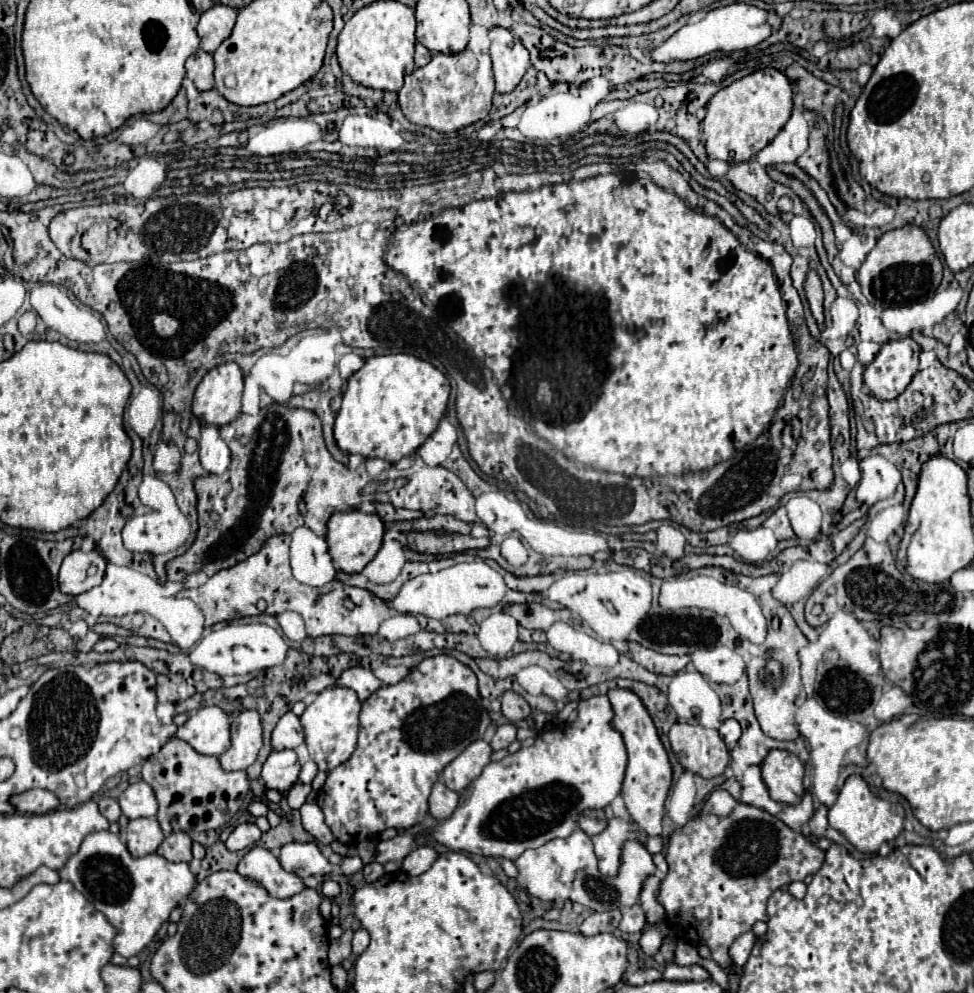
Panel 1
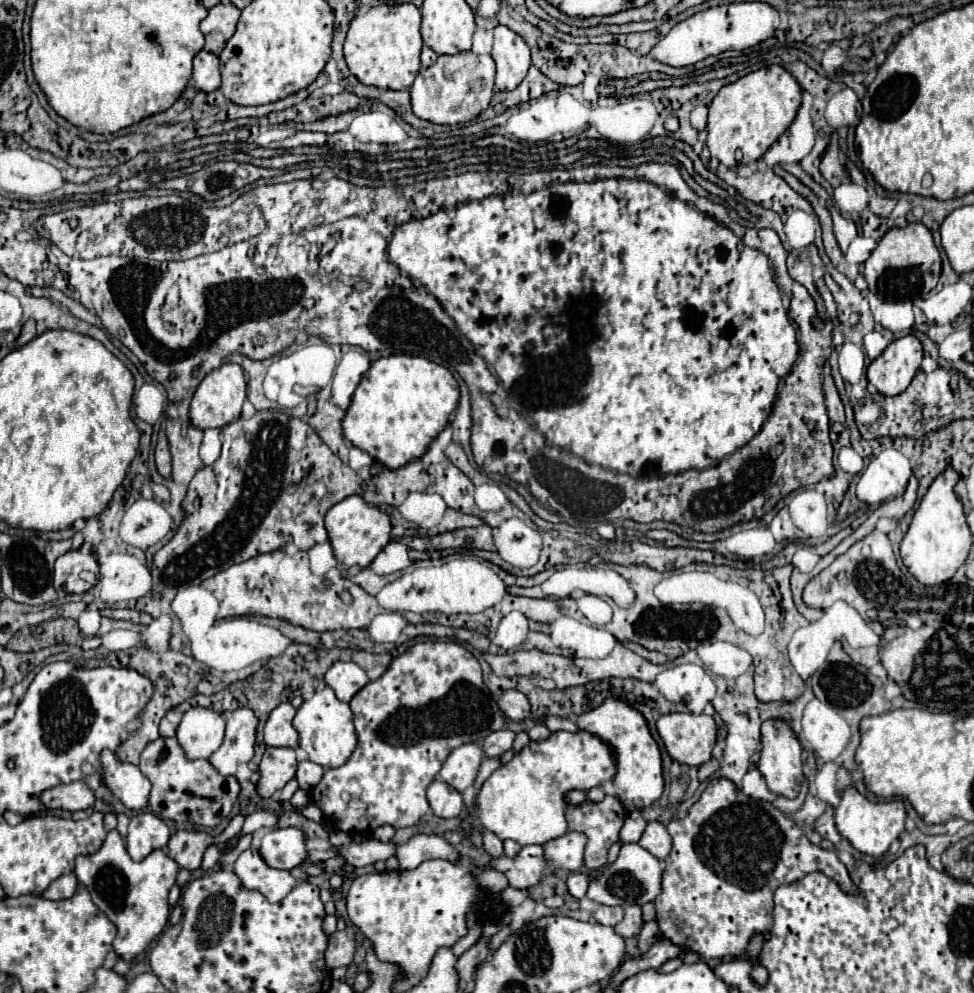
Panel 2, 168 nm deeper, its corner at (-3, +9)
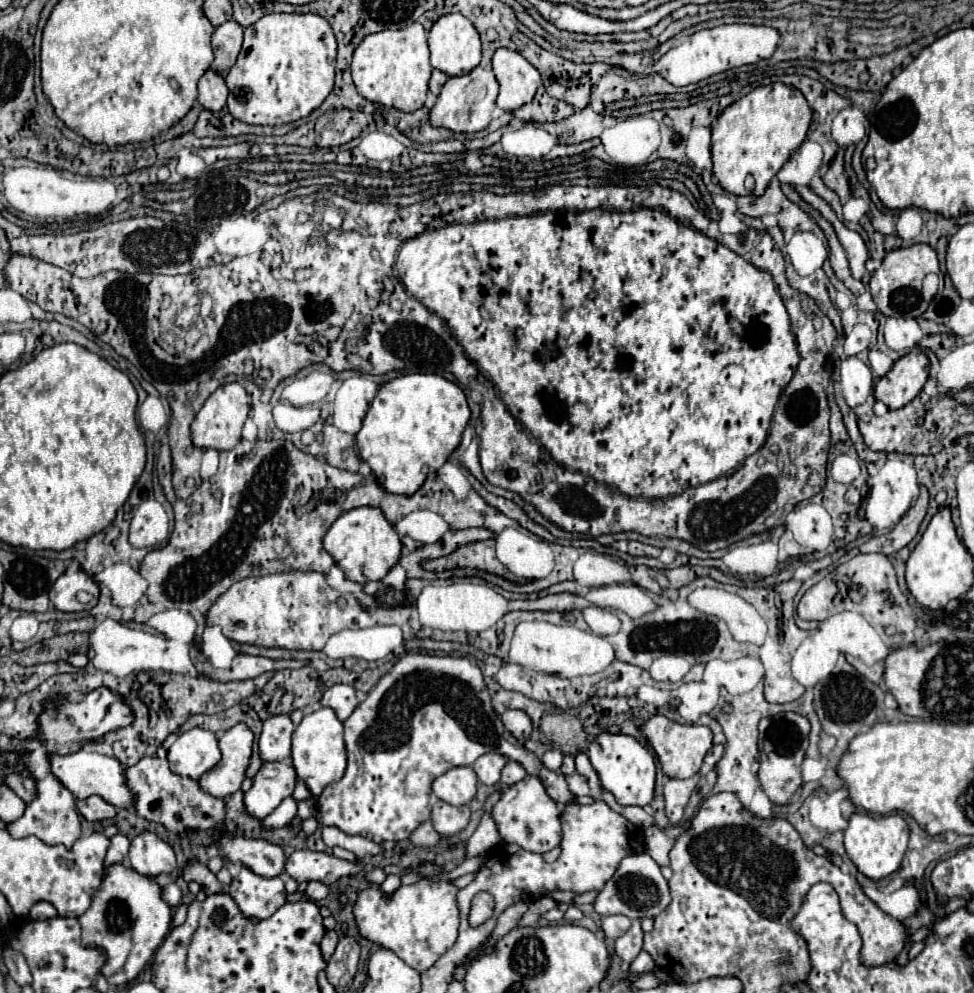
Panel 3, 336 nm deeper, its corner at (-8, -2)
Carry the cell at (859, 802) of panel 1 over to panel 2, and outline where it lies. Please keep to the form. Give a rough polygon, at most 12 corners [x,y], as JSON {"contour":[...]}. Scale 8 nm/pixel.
{"contour":[[849,786],[835,824],[855,850],[883,856],[905,828],[901,800]]}

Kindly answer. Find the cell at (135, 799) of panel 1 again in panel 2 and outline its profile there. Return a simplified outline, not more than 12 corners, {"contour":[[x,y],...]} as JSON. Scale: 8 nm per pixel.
{"contour":[[101,754],[103,784],[129,810],[147,808],[149,778]]}

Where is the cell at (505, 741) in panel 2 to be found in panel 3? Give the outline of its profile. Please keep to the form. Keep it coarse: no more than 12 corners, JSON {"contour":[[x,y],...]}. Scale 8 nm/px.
{"contour":[[486,753],[472,763],[478,781],[490,787],[500,781],[506,757]]}

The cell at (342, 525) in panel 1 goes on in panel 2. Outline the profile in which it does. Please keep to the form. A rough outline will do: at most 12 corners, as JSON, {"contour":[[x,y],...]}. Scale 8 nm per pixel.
{"contour":[[359,496],[329,508],[325,528],[343,568],[367,568],[391,520]]}

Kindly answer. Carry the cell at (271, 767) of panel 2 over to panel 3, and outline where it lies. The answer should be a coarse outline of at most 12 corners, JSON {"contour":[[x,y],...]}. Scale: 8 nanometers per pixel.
{"contour":[[264,763],[244,793],[246,813],[270,815],[290,797],[290,763]]}

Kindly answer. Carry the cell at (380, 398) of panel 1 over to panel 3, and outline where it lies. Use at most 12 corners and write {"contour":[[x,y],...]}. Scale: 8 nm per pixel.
{"contour":[[456,383],[380,387],[356,445],[386,493],[412,495],[460,445]]}

